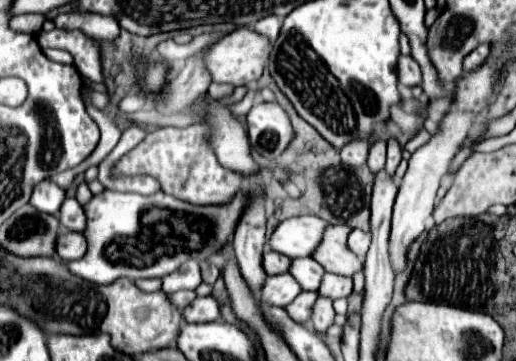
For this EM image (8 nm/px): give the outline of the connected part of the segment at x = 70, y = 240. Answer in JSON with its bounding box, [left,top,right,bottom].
[57,233,87,261]

